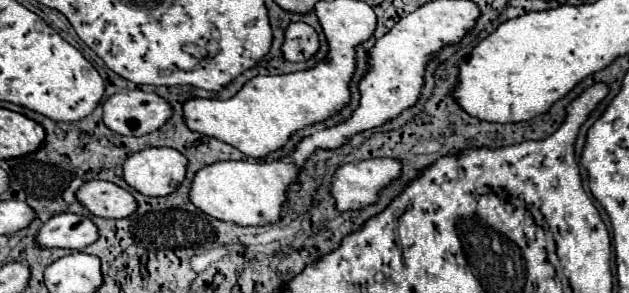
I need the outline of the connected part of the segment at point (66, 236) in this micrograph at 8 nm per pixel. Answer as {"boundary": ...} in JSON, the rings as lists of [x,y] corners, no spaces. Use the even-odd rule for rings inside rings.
{"boundary":[[[58,213],[56,217],[50,217],[36,233],[36,243],[48,249],[62,247],[80,251],[96,239],[96,225],[90,219],[74,213]]]}

